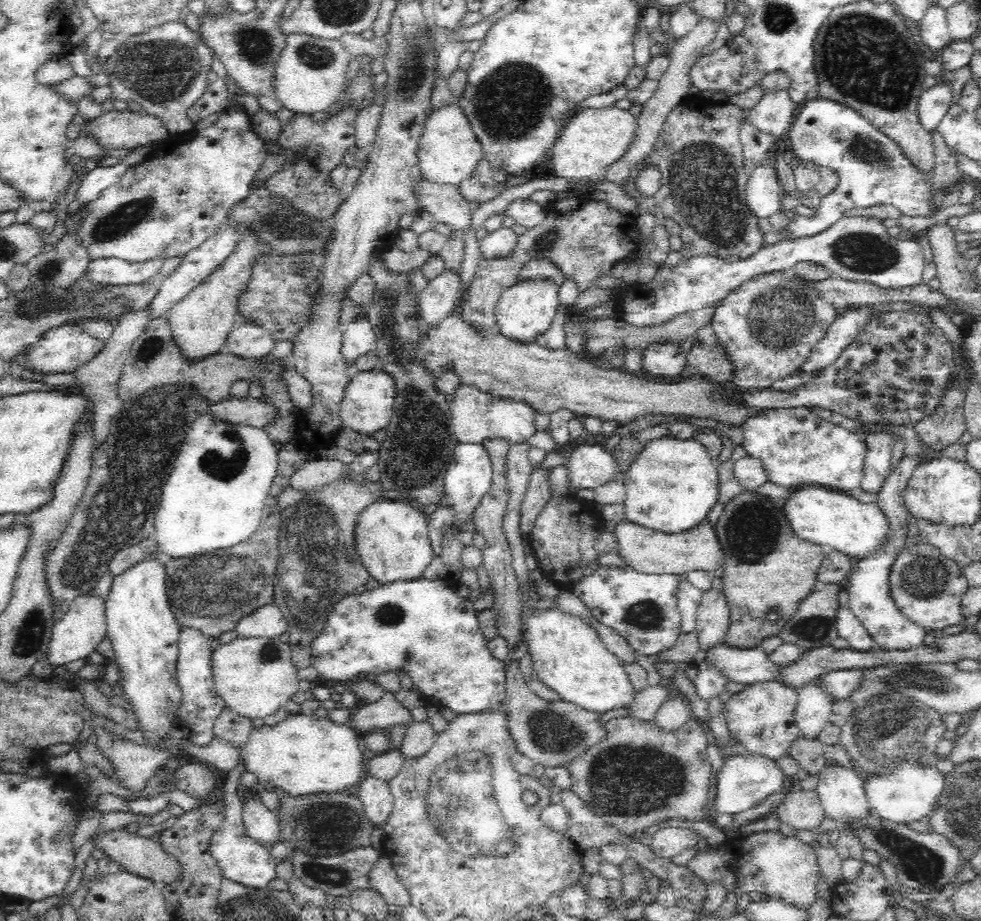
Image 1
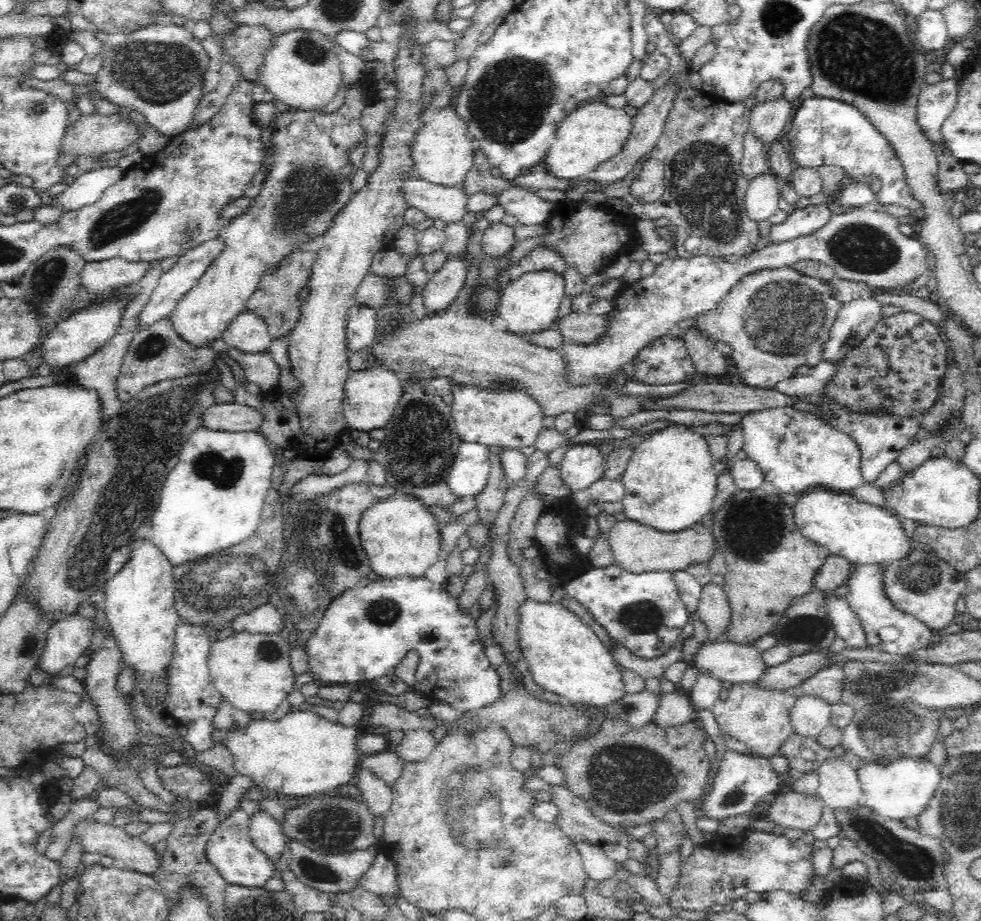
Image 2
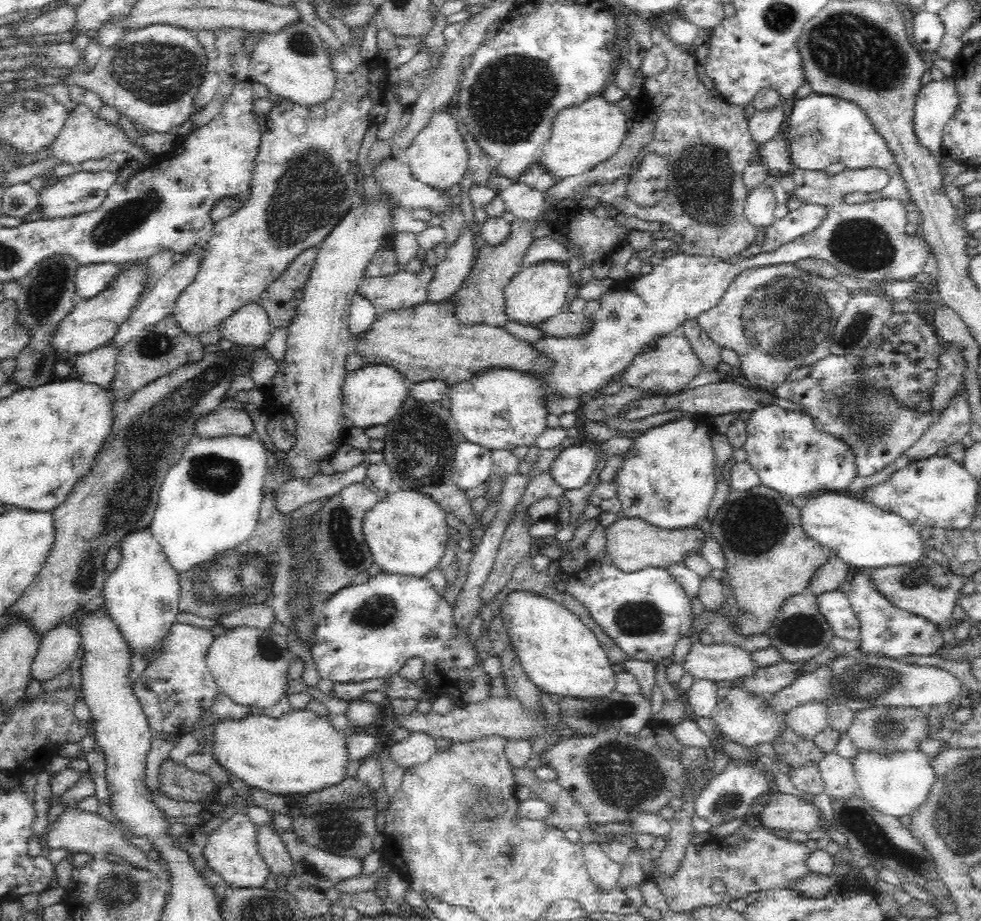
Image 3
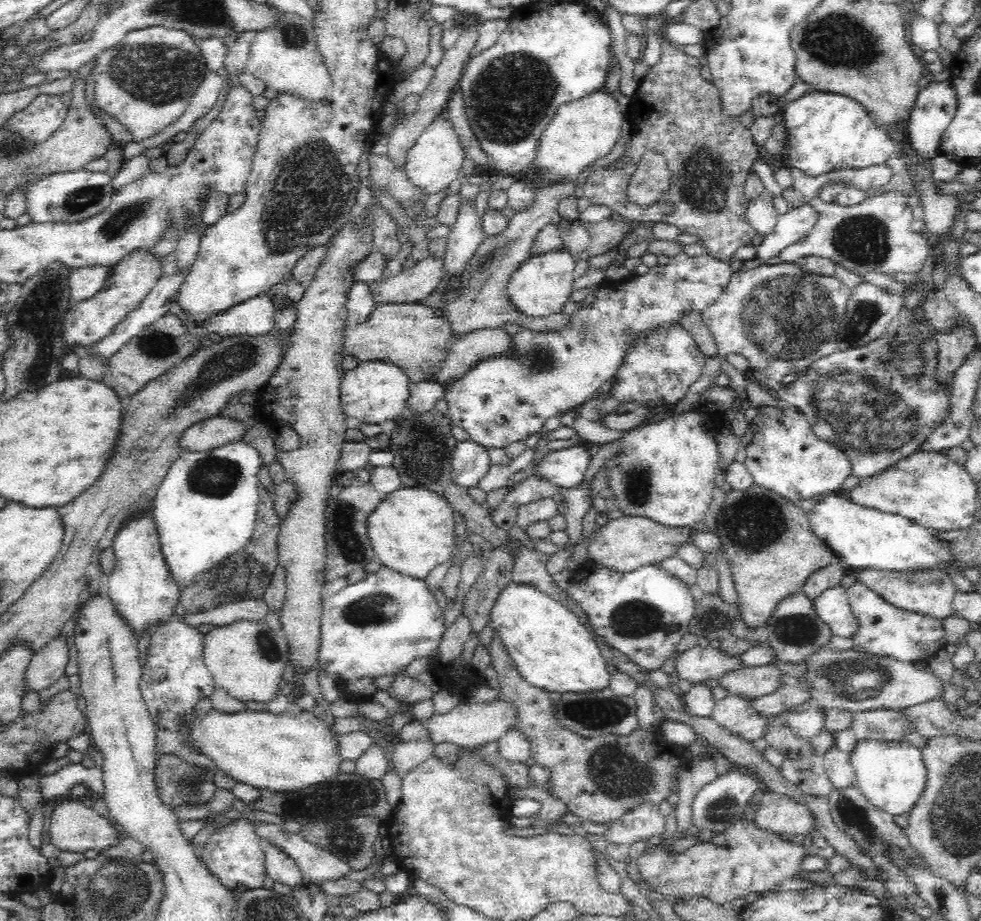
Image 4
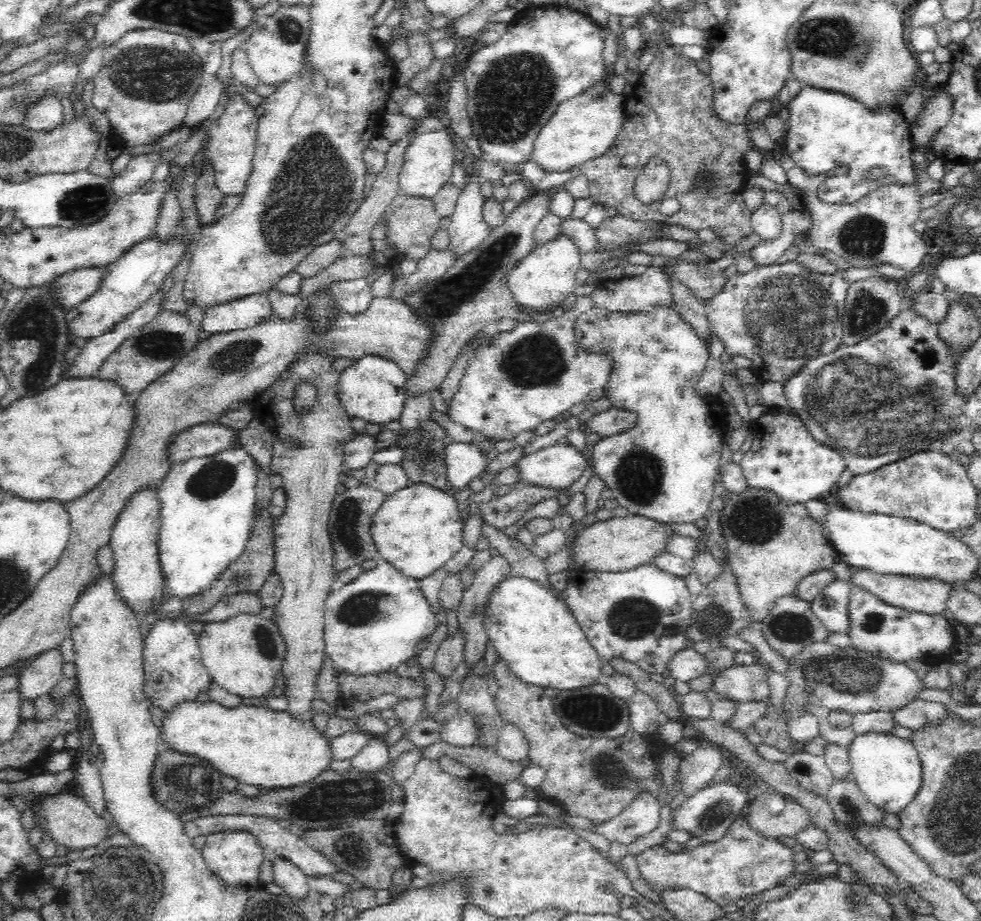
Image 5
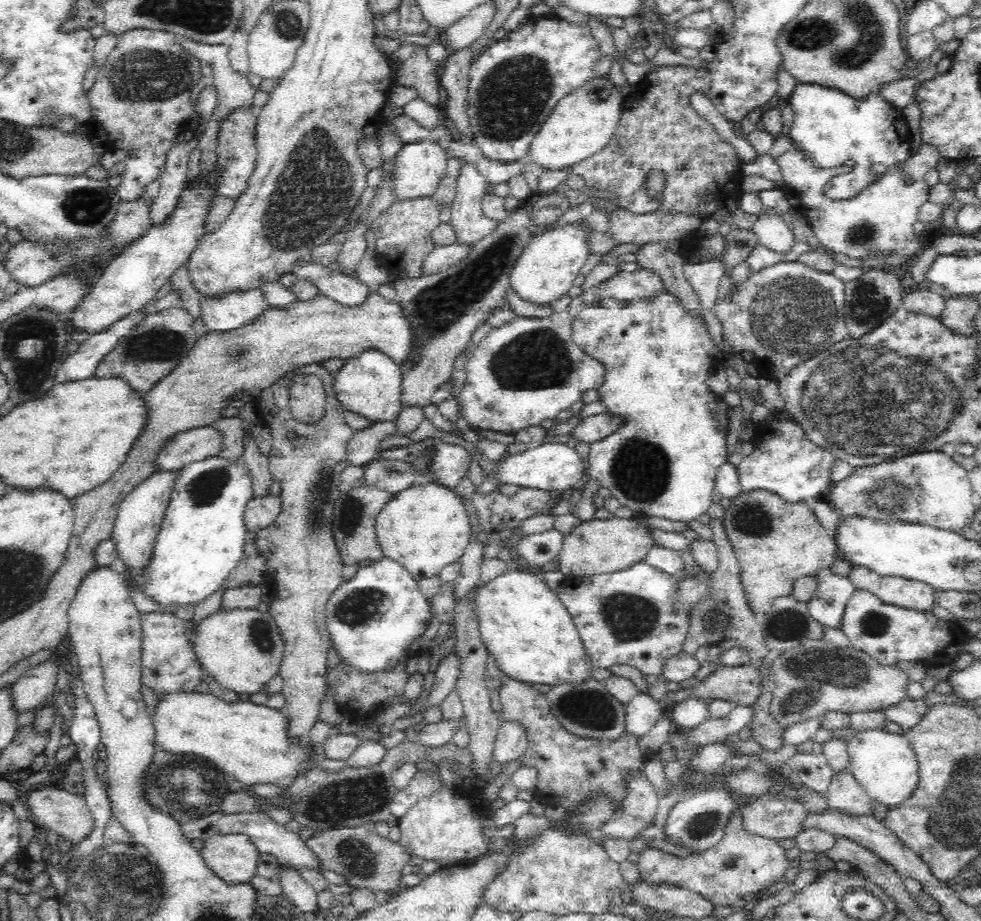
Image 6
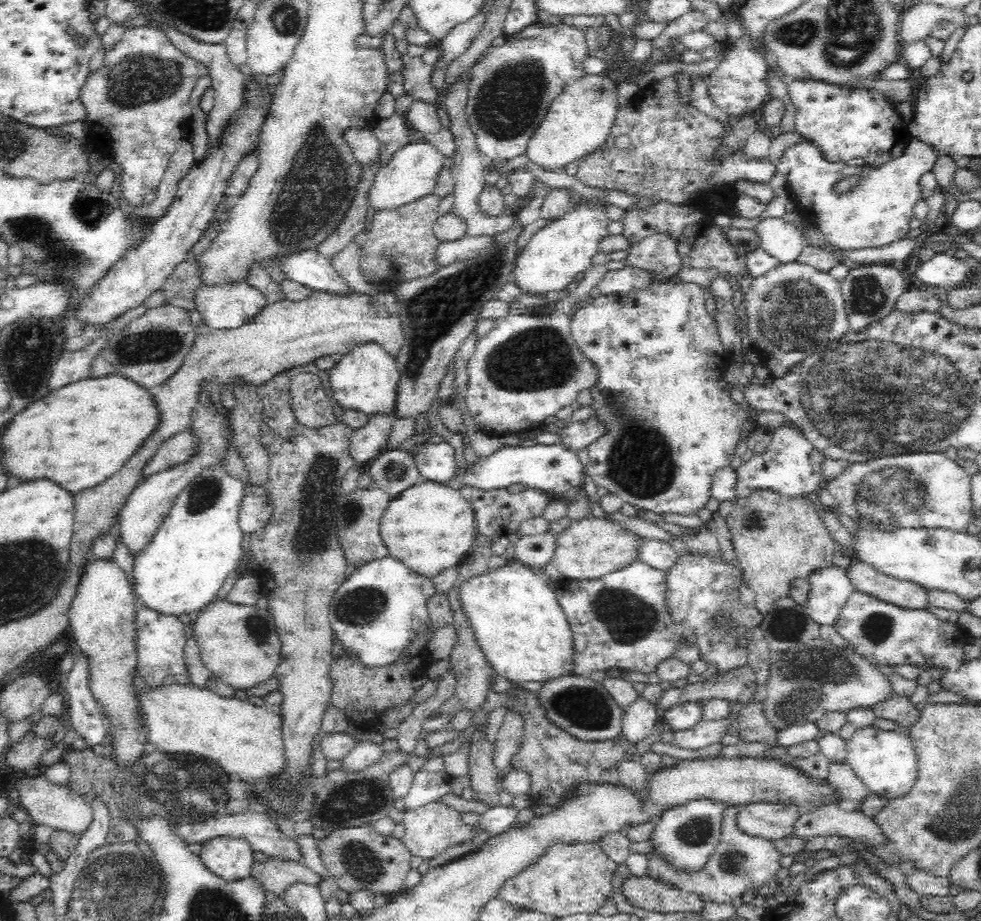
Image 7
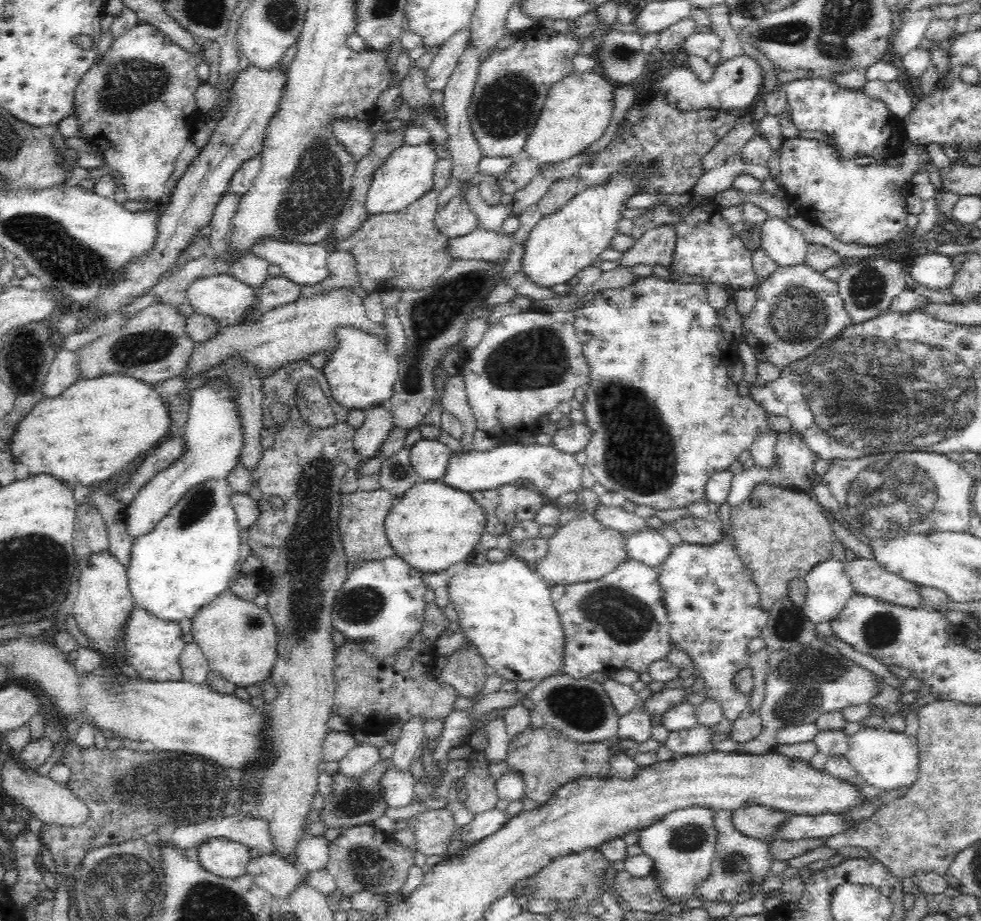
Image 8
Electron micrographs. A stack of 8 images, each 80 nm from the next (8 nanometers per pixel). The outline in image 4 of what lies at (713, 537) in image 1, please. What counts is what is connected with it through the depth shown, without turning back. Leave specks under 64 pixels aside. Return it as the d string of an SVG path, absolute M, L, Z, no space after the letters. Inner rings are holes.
M640 516L609 519L604 526L594 529L588 544L588 558L598 565L618 572L634 572L641 566L660 565L666 558L676 557L680 546L692 543L692 530L671 528Z

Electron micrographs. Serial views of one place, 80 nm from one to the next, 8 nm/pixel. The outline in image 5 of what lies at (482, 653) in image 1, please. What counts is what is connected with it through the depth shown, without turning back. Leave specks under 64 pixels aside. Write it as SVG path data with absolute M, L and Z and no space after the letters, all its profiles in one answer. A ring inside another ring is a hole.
M379 560L376 567L363 570L356 579L341 589L331 591L325 600L324 657L332 669L340 674L360 677L395 672L404 662L417 658L432 644L432 634L438 629L438 618L432 614L432 606L424 597L415 578L404 576L386 561Z

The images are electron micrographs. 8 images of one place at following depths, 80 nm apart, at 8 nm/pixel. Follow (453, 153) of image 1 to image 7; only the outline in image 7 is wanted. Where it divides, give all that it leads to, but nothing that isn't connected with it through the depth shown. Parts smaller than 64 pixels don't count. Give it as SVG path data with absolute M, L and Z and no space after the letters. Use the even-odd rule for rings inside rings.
M424 142L408 143L392 155L390 162L377 172L375 182L368 192L368 203L374 211L398 208L432 194L441 171L445 168L445 157Z

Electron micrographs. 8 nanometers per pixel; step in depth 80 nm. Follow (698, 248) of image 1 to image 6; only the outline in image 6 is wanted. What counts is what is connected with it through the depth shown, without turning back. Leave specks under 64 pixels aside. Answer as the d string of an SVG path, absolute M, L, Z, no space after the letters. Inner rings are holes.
M683 65L656 66L651 68L644 80L634 86L623 100L622 115L615 136L607 148L575 165L570 174L582 176L592 190L610 192L612 203L617 209L636 216L666 213L680 218L694 218L698 221L714 220L730 226L730 230L751 230L757 218L747 214L740 203L741 161L735 147L725 142L717 133L710 120L698 114L690 105L693 94L707 95L711 87L711 76L707 69L695 69ZM650 170L662 170L667 175L664 193L660 200L650 200L644 191L644 178Z

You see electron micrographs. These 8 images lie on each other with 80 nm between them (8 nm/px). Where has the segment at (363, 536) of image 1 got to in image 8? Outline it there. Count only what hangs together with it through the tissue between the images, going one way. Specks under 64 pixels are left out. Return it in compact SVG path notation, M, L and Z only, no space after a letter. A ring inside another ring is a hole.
M436 480L415 484L397 498L384 517L383 529L394 555L420 574L436 574L475 556L484 523L482 509L468 492Z

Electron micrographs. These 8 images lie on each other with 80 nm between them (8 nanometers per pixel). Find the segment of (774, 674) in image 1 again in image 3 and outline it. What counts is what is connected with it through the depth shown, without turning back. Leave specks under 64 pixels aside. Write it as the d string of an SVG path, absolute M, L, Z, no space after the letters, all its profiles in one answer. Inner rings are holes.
M694 644L682 664L694 680L736 681L753 678L761 668L748 652L734 644Z

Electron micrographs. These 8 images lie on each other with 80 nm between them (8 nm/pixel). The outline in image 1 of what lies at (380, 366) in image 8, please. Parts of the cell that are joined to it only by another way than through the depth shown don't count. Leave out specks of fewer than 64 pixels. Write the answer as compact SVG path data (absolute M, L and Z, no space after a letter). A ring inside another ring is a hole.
M379 368L368 372L355 371L351 375L350 382L346 386L345 396L342 399L340 417L342 428L350 428L366 437L374 432L385 429L393 416L395 399L394 381Z

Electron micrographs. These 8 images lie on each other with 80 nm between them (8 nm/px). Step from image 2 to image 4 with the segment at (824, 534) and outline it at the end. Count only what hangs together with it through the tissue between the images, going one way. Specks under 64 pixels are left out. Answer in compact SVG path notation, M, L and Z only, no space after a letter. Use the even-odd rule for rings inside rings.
M826 494L816 498L812 508L808 510L807 526L820 542L823 542L834 551L837 561L844 564L846 568L899 571L916 567L922 569L940 567L940 569L945 569L948 564L951 564L947 548L935 539L932 530L922 528L914 521L908 520L899 514L862 506L862 503L856 503L852 499L842 498L838 495Z

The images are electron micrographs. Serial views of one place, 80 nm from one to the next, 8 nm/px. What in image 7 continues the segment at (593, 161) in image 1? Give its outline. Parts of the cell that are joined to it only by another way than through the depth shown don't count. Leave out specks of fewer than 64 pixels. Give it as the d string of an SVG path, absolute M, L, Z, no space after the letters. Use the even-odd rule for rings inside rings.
M587 74L580 80L570 82L570 85L566 86L564 92L552 102L544 122L538 127L532 139L529 140L527 157L530 161L546 171L553 172L564 170L571 163L575 163L580 158L589 156L596 150L599 150L609 136L614 126L617 112L620 109L618 93L616 93L617 85L618 83L612 79L598 74Z

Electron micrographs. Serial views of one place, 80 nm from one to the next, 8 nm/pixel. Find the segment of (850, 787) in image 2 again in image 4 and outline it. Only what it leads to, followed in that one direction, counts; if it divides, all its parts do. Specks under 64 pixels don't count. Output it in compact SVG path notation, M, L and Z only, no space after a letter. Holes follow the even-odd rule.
M834 745L822 758L824 760L824 773L832 783L833 790L846 790L846 788L856 785L851 756L842 754Z

